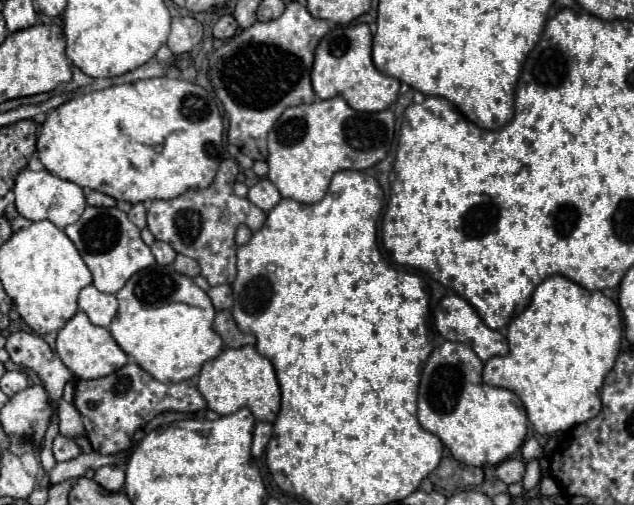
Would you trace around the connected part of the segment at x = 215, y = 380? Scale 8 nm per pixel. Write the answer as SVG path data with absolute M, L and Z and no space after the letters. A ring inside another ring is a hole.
M255 346L227 348L217 358L203 364L197 380L197 388L207 406L217 414L233 414L239 408L249 408L257 422L275 422L279 414L281 392L271 362L261 356Z

